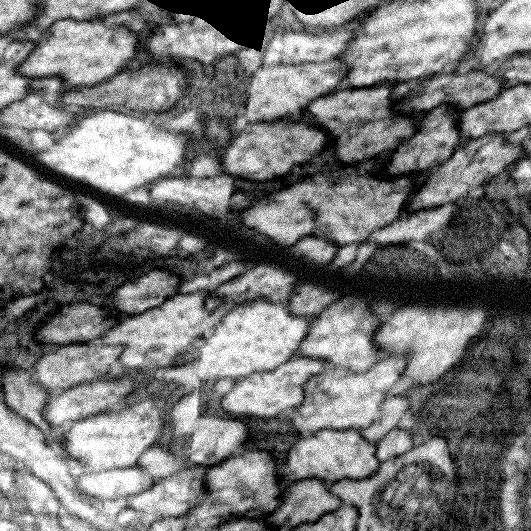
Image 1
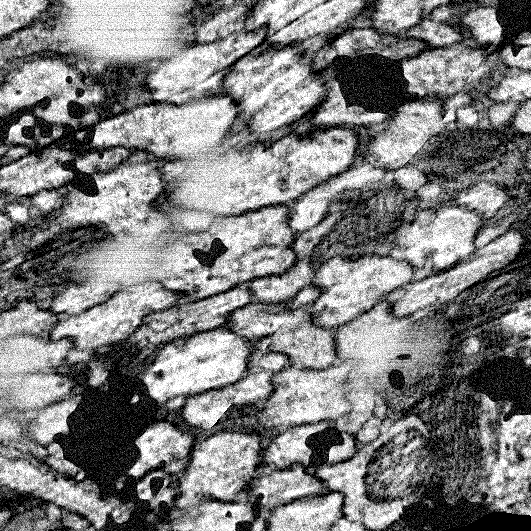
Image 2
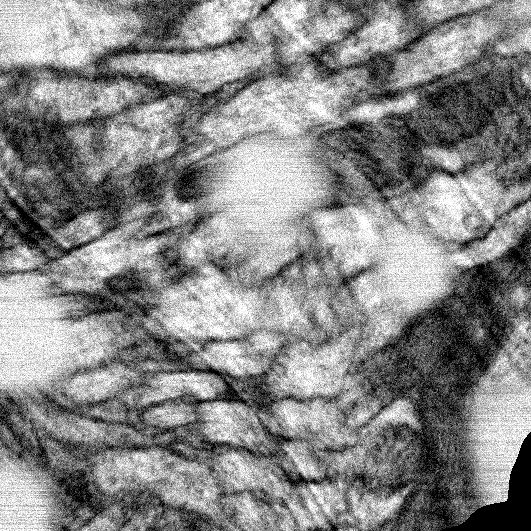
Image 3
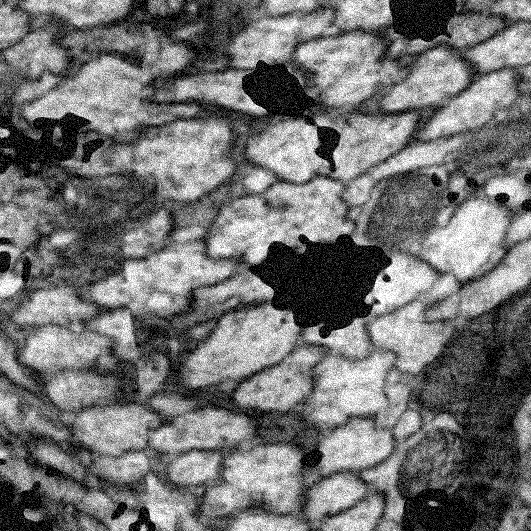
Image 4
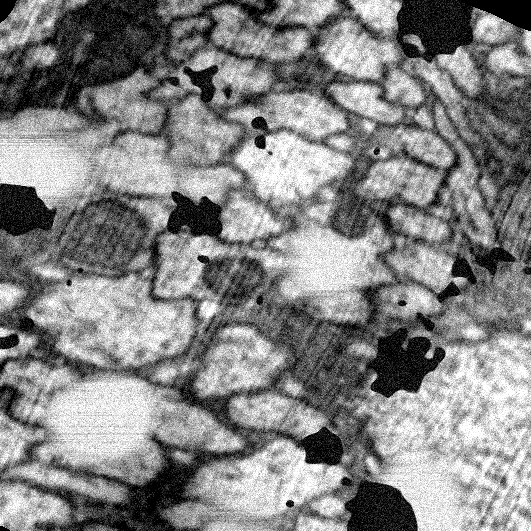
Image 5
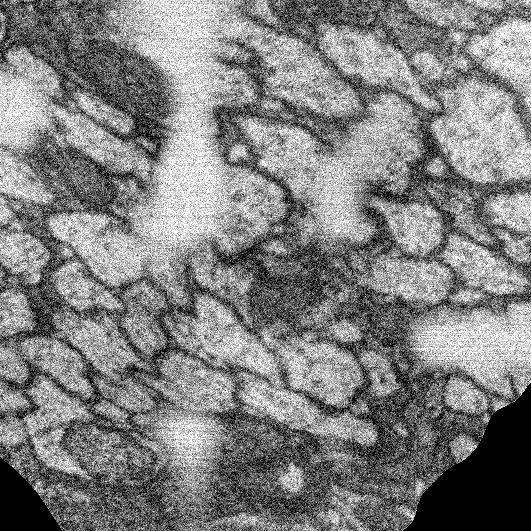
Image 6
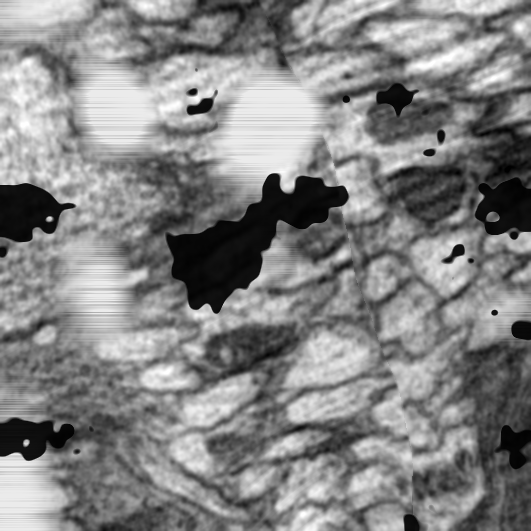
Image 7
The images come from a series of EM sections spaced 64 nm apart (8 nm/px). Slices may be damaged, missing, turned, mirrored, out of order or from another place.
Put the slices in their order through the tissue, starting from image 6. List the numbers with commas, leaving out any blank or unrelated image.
6, 2, 4, 1, 3, 5, 7

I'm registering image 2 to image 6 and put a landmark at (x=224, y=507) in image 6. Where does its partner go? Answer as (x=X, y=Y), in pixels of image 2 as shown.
(x=465, y=412)

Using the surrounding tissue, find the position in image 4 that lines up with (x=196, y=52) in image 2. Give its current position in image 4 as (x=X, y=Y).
(x=257, y=28)

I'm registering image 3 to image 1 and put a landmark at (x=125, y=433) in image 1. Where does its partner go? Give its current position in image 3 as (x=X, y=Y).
(x=78, y=338)

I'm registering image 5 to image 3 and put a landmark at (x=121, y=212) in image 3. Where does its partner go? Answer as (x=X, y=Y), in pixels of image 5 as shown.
(x=317, y=303)

